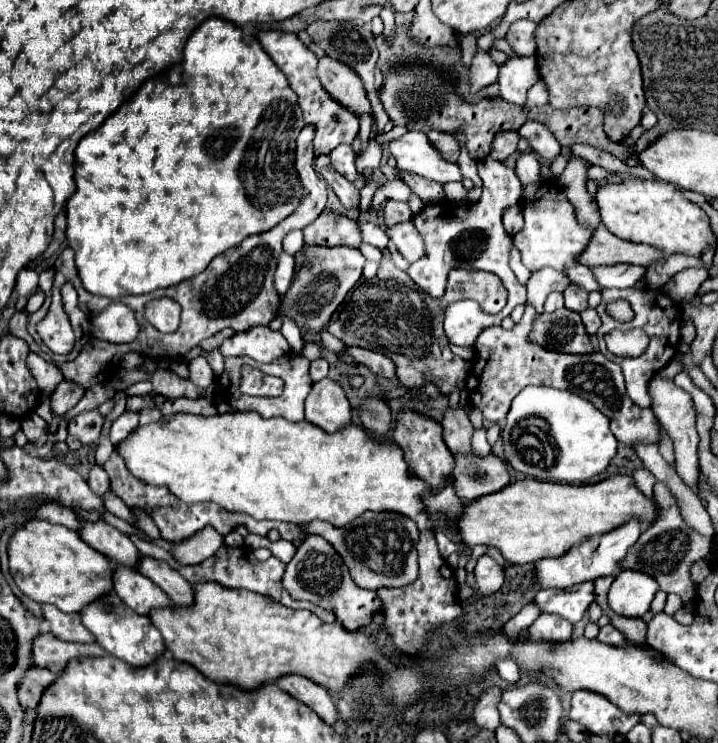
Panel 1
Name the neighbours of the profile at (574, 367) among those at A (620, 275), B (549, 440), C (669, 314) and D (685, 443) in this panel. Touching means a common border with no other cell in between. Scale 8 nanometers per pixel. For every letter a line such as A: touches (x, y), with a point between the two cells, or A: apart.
A: apart
B: touches (571, 393)
C: touches (624, 380)
D: touches (654, 414)

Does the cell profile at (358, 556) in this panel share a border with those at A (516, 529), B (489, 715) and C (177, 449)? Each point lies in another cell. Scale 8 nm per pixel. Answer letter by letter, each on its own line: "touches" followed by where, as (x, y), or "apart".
A: apart
B: apart
C: touches (363, 513)

